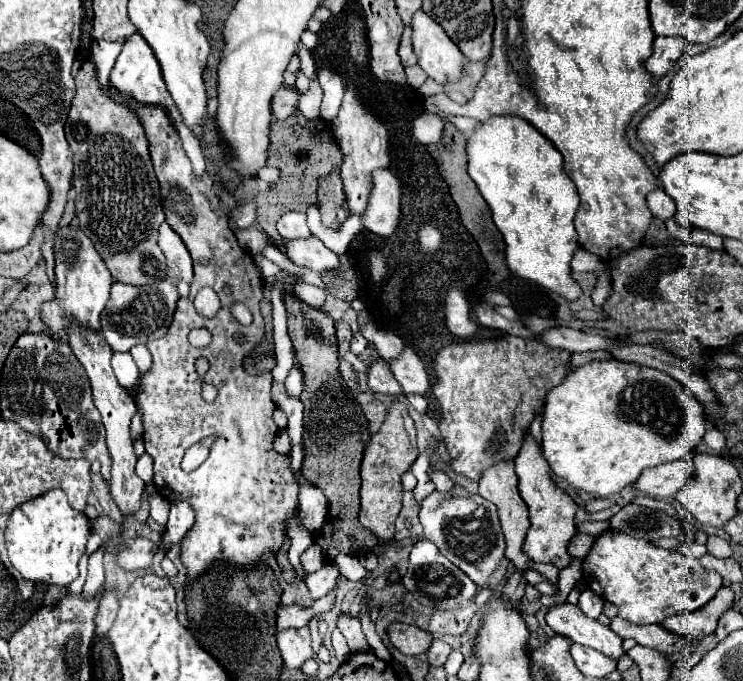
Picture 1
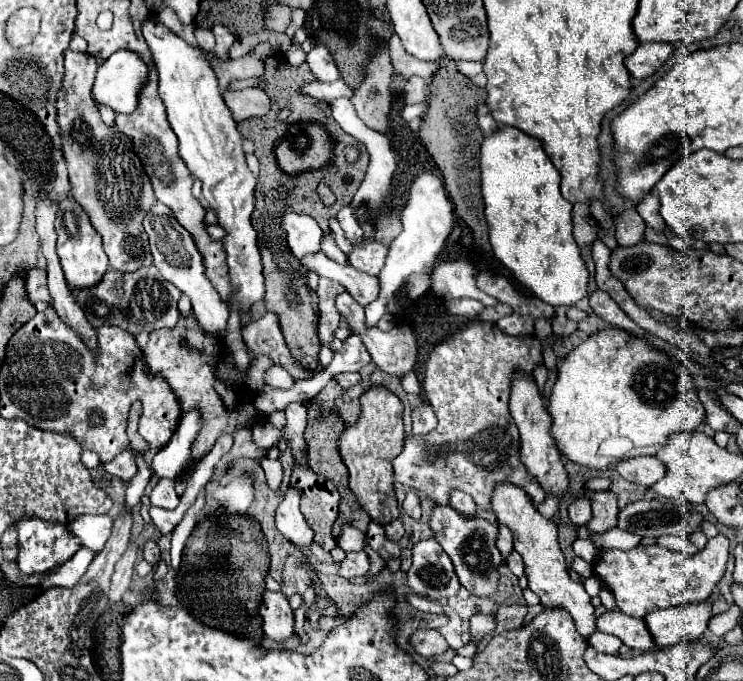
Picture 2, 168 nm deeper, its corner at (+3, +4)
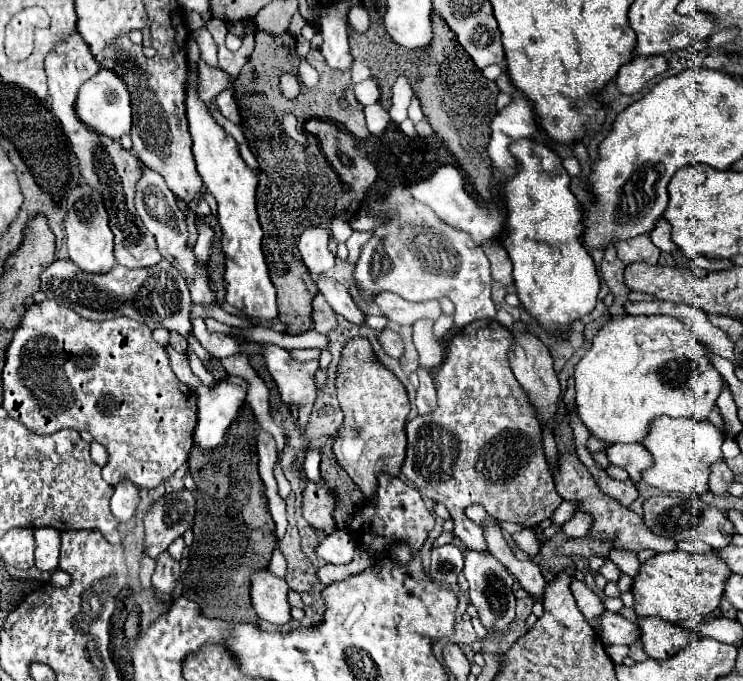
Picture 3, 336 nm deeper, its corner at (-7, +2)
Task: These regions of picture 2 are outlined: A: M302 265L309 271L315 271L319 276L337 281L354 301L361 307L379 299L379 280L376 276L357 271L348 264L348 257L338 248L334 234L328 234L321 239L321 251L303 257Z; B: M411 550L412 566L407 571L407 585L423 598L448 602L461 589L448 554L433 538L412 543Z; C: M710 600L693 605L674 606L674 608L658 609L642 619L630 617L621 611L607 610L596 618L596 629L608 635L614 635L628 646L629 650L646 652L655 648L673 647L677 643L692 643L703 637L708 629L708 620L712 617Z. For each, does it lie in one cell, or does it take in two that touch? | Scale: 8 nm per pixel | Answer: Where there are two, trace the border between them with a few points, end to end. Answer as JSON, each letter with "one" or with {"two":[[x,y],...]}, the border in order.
{"A":{"two":[[321,249],[333,260],[347,264]]},"B":"one","C":{"two":[[643,618],[645,627],[655,647]]}}

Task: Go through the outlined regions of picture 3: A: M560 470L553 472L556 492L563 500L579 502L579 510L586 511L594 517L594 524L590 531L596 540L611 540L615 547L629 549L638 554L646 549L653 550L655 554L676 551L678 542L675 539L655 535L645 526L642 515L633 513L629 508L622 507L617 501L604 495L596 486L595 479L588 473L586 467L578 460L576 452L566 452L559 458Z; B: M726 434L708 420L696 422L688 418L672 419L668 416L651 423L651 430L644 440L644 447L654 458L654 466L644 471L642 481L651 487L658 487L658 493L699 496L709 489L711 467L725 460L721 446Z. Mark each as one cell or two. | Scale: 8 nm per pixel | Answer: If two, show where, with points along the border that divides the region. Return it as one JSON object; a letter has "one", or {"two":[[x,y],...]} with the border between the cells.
{"A":"one","B":"one"}

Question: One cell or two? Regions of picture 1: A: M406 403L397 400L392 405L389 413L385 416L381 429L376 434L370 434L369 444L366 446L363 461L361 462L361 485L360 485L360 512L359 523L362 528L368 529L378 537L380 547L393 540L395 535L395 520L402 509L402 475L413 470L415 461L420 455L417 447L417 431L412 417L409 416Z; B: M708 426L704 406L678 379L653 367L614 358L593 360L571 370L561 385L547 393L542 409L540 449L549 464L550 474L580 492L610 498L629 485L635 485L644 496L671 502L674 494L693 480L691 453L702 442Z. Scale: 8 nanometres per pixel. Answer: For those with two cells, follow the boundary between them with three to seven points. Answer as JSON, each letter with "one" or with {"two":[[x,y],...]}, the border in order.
{"A":"one","B":{"two":[[690,455],[685,454],[681,458],[647,468],[634,484]]}}

